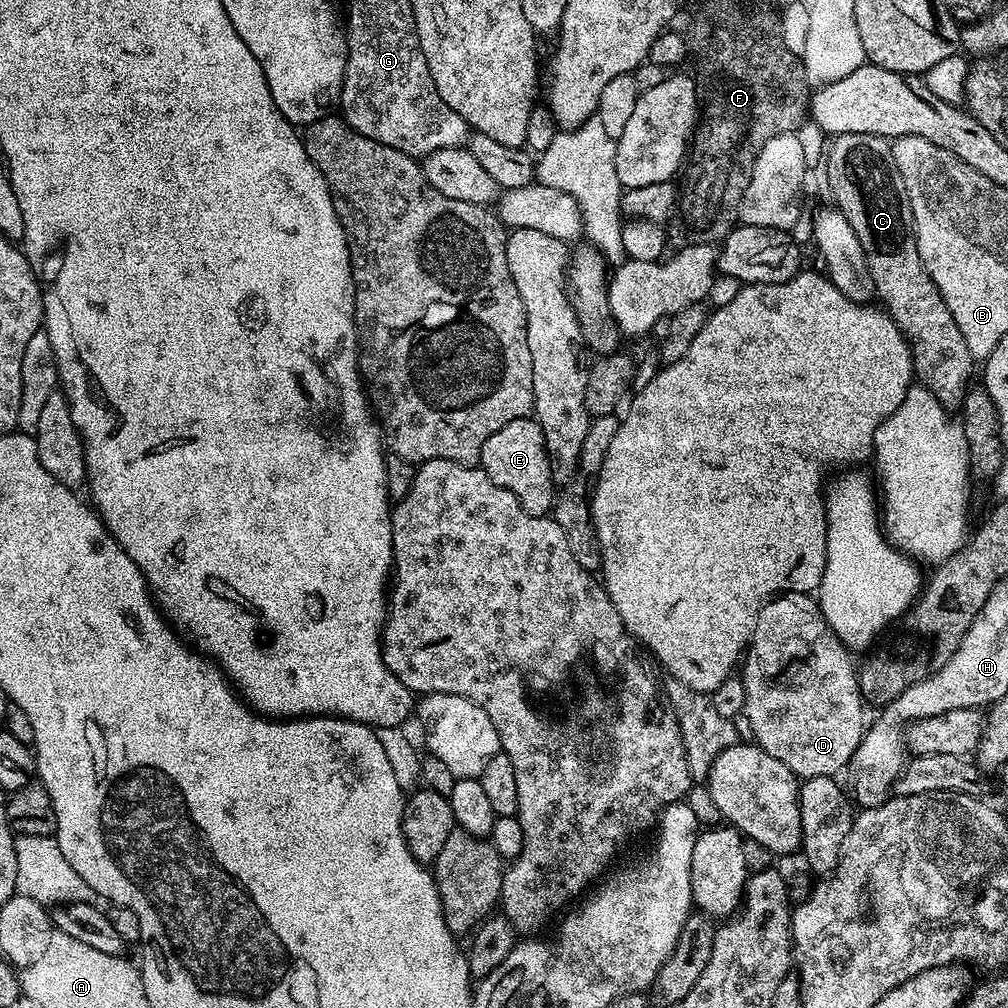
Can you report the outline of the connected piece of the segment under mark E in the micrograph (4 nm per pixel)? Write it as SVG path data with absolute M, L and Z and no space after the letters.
M525 418L506 422L502 430L490 434L486 438L486 446L482 446L479 467L502 490L510 490L514 498L534 517L549 515L555 505L556 483L552 479L552 467L549 466L548 451L545 448L545 435L534 418Z

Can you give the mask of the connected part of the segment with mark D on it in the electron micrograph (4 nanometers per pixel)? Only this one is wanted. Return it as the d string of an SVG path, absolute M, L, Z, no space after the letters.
M803 592L777 594L758 614L752 640L742 660L745 688L742 716L748 719L751 739L766 750L770 758L778 758L778 762L785 764L797 778L835 777L839 768L840 771L847 769L854 750L864 737L866 701L860 695L860 677L854 660L852 664L852 656L850 649L834 634L820 613L819 603L811 595Z

